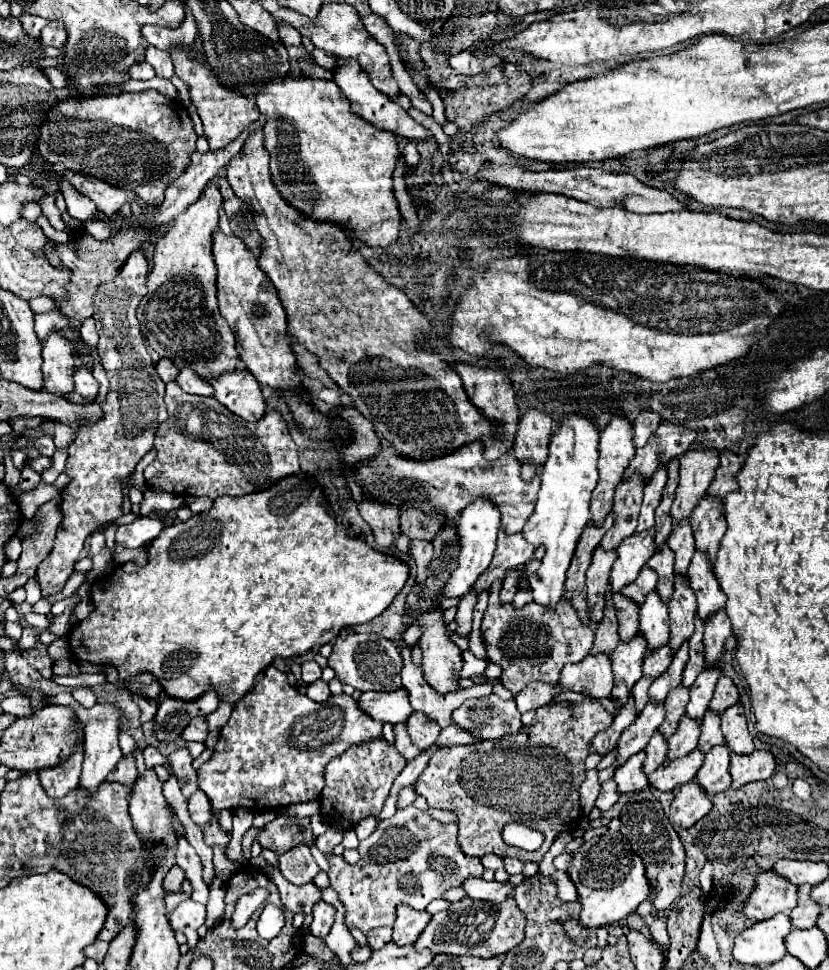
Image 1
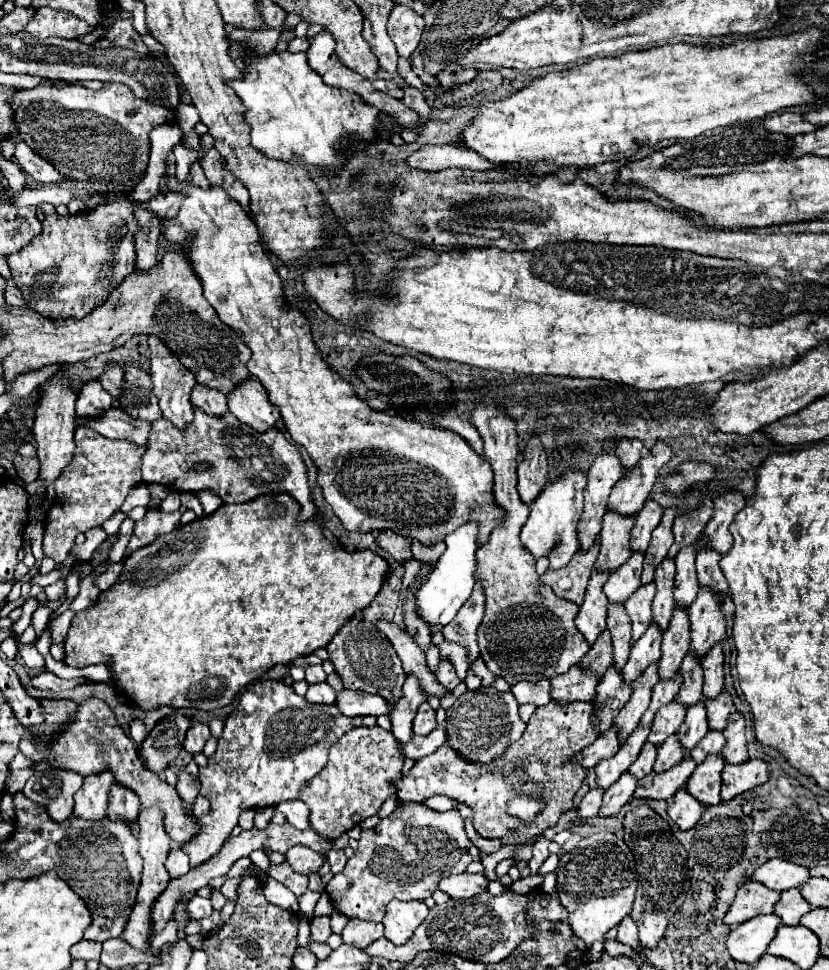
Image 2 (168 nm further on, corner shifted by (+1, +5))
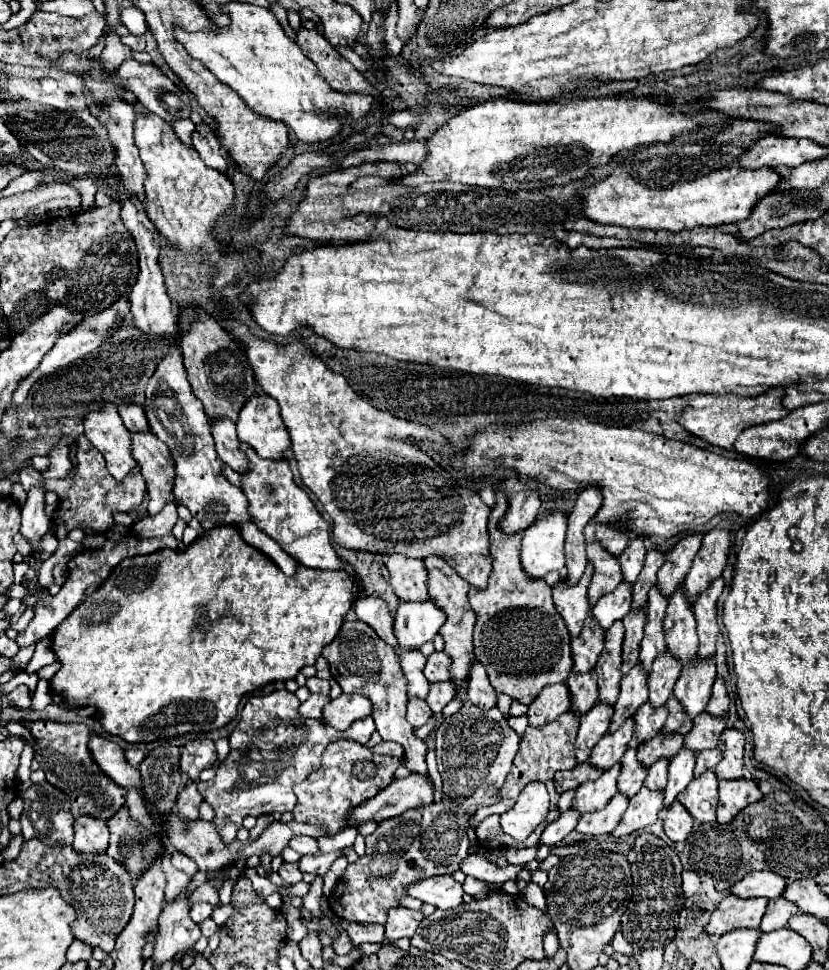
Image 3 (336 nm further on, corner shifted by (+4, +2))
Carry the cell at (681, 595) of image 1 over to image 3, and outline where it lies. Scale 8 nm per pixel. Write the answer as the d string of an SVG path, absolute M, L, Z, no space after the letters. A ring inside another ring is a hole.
M663 652L657 656L657 662L653 662L653 668L647 680L649 702L653 708L665 706L679 674L681 674L681 664L677 662L677 658L673 658L669 652Z

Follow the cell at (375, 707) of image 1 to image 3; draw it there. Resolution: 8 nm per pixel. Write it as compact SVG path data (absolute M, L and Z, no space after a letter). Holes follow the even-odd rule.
M341 694L323 708L323 722L335 730L347 730L355 720L371 714L369 698L361 694Z

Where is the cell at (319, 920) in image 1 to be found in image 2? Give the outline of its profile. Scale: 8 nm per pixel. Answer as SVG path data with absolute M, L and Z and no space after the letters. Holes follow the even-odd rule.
M328 915L314 917L312 923L310 923L310 929L312 929L312 939L324 943L332 935L332 931L330 931L330 917Z

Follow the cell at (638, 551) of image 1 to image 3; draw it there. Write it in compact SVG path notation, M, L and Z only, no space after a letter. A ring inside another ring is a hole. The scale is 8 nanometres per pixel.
M619 584L617 590L605 594L605 598L601 598L597 606L593 606L591 618L597 622L601 630L607 630L615 620L623 620L629 614L629 610L631 610L631 586Z

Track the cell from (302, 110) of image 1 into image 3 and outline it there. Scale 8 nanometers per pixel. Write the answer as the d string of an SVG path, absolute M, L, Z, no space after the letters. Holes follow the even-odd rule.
M227 2L221 6L221 12L231 18L231 24L225 28L215 26L209 32L185 32L175 26L173 32L193 58L203 62L219 82L233 88L255 114L281 120L299 140L311 144L333 138L345 126L345 122L333 118L333 114L349 112L353 114L353 122L357 122L371 112L375 98L371 94L341 94L331 90L317 74L313 62L301 52L295 40L285 34L267 8Z

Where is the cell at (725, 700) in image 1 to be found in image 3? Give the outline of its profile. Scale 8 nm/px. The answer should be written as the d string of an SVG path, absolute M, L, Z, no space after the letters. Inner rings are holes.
M699 714L693 720L693 728L691 732L685 736L683 744L685 748L693 750L695 754L709 750L709 748L717 748L719 736L725 730L725 718L709 718L709 714Z

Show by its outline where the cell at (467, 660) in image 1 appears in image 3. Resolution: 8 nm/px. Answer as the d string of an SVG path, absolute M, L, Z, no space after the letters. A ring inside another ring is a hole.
M433 652L429 656L429 660L427 660L425 676L427 676L429 684L437 684L437 682L449 680L449 656L443 654L443 652Z

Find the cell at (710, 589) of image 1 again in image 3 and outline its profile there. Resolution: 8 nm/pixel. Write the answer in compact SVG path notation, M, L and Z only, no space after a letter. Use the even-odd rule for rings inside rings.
M697 658L695 664L689 664L681 670L673 694L691 720L697 714L705 712L715 678L715 662L701 662L701 658Z

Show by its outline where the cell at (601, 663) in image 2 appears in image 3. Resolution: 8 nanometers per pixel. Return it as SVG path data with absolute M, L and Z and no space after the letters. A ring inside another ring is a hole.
M569 674L567 678L571 694L571 712L583 716L597 702L597 676L593 674Z

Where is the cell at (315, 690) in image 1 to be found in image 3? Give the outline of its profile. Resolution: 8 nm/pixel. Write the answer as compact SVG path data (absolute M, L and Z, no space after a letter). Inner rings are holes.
M311 694L301 706L299 706L299 714L301 718L319 718L321 716L321 710L323 706L329 702L329 698L321 696L321 694Z

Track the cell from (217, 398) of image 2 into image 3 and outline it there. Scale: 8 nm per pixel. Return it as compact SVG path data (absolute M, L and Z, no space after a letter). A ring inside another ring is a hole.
M221 418L221 422L217 422L217 426L211 426L211 434L215 440L215 448L219 458L233 468L235 472L243 474L249 468L249 458L239 450L241 442L237 438L235 432L235 424L233 422L225 422L225 418Z

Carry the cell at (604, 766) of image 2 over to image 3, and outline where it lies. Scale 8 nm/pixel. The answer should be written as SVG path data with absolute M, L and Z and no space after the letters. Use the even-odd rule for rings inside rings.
M619 764L613 766L613 770L603 772L595 782L585 782L575 790L571 808L579 810L581 814L603 810L611 798L617 794L617 774L619 774Z

